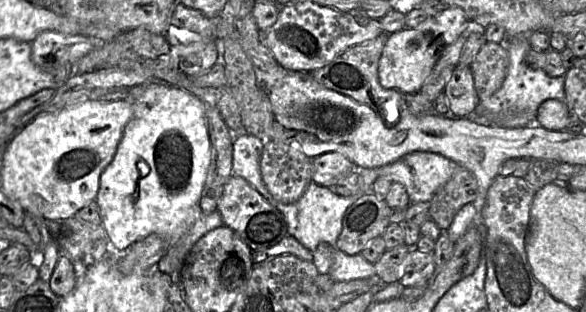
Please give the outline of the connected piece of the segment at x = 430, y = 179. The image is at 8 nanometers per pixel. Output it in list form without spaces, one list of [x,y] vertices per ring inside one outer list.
[[[426,151],[409,153],[399,160],[375,168],[357,168],[364,183],[364,193],[372,193],[372,185],[378,177],[386,177],[392,182],[402,184],[408,193],[410,203],[430,202],[437,191],[460,169],[456,162],[441,154]]]

